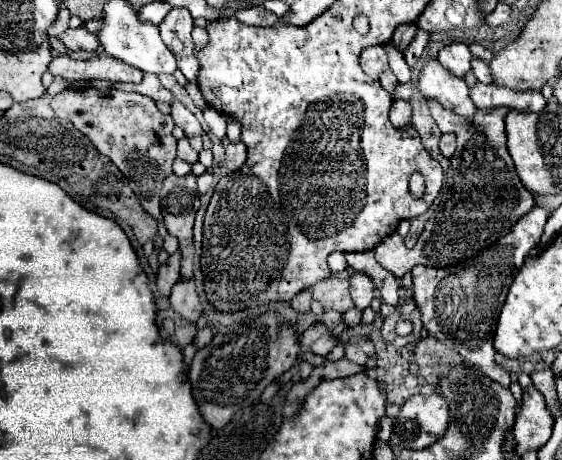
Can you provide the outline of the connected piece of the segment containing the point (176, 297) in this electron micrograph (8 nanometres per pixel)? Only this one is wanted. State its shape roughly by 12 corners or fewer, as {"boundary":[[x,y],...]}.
{"boundary":[[179,279],[171,291],[173,309],[197,321],[203,307],[193,279]]}

